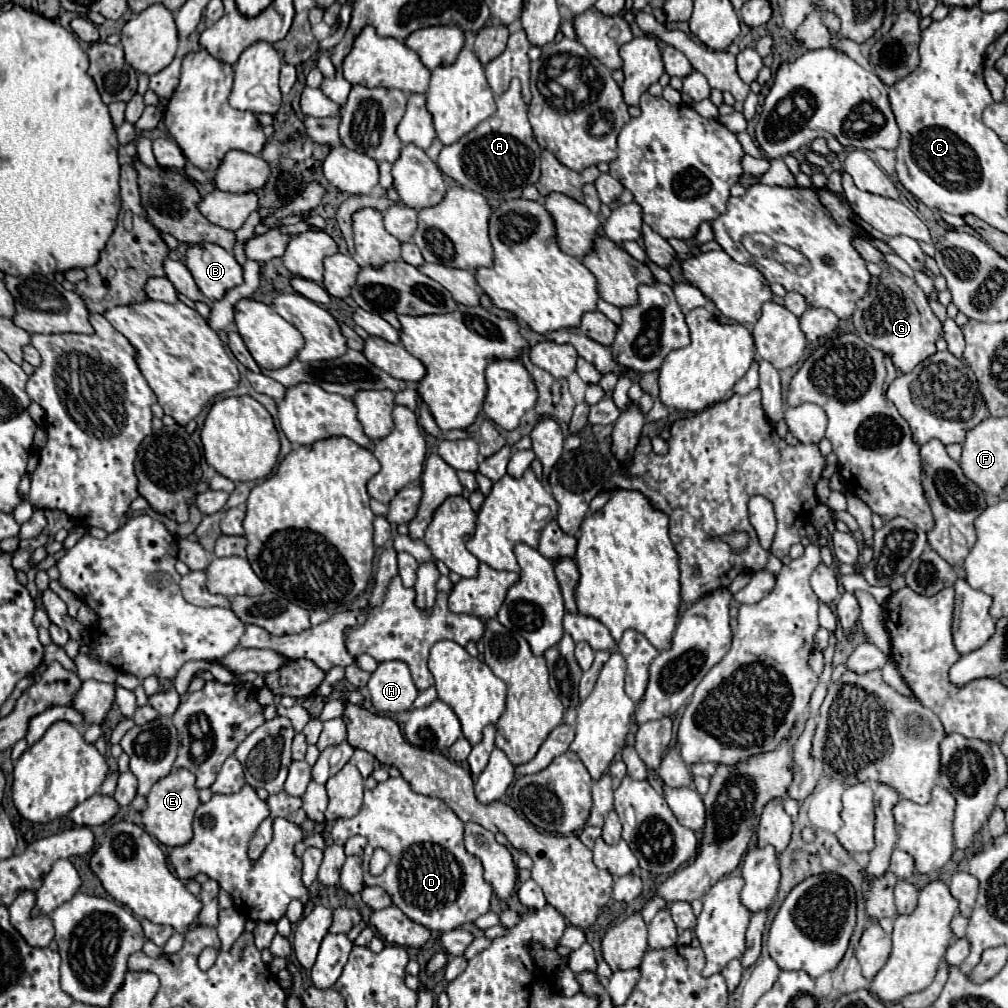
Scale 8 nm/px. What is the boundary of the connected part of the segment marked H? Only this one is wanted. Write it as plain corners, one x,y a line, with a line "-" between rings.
397,660
379,664
377,670
371,674
367,688
371,694
371,704
379,712
393,712
393,714
411,710
419,694
407,664
401,664

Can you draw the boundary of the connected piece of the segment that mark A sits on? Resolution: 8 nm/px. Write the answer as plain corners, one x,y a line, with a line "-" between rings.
513,78
507,92
497,100
497,112
459,142
445,146
437,164
443,174
451,176
463,188
483,194
487,200
511,200
521,198
523,186
539,180
539,154
541,148
535,142
533,128
527,120
527,104
521,96
521,84

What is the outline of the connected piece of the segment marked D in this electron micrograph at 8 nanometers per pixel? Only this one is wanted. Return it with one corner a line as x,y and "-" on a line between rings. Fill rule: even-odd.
399,776
379,782
373,790
365,792
365,804
355,818
341,818
333,824
331,836
335,844
345,844
351,836
365,836
367,850
363,854
365,868
365,886
381,886
391,896
393,904
401,908
413,922
425,926
431,932
447,932
459,928
467,922
473,922
477,916
485,914
491,906
493,888
483,878
483,864
479,858
471,856
463,846
463,828
465,824
457,818
457,814
439,798
423,796
411,790
411,786
-
375,848
385,848
391,854
391,862
381,876
369,874
369,858

